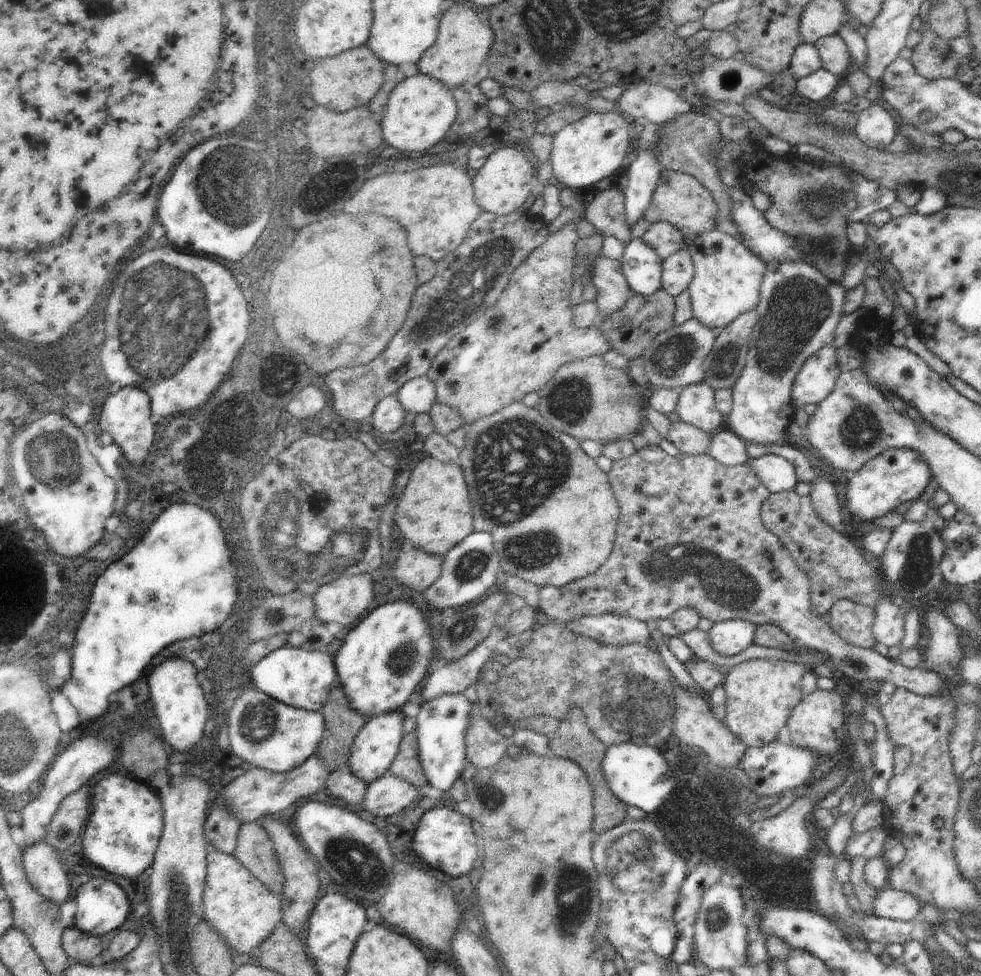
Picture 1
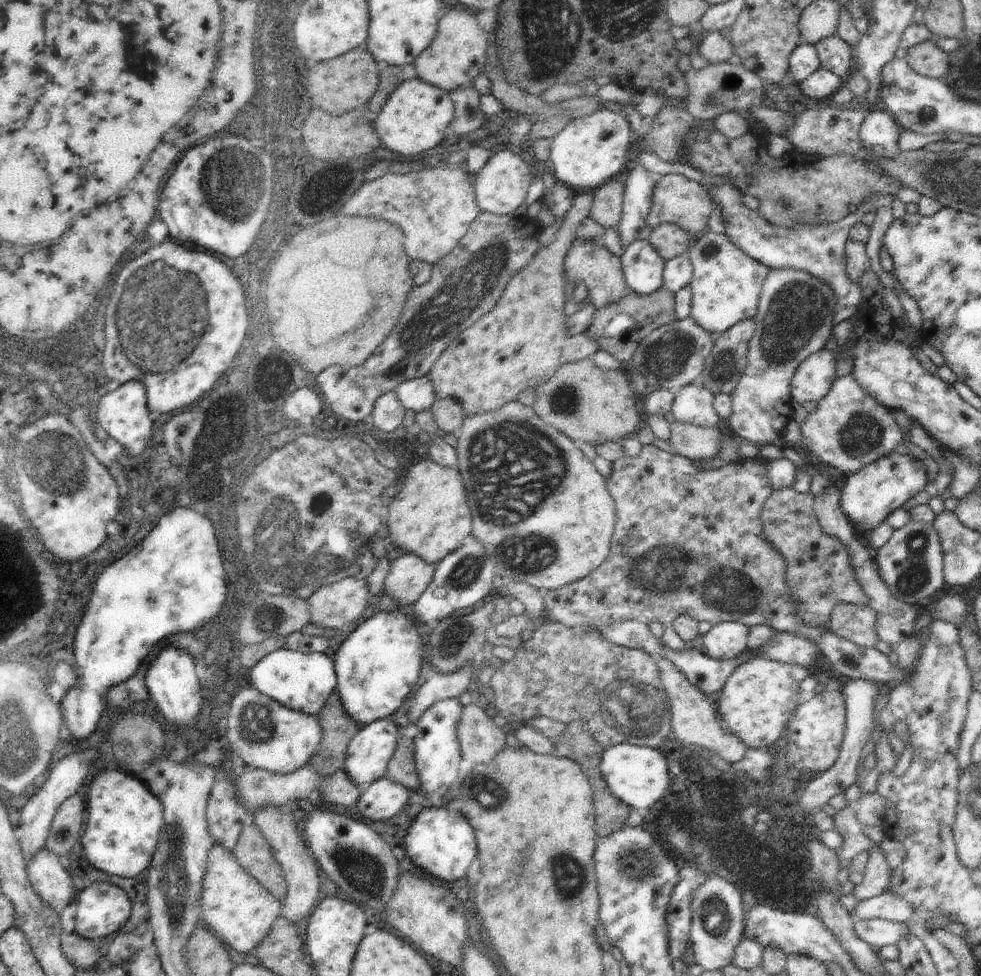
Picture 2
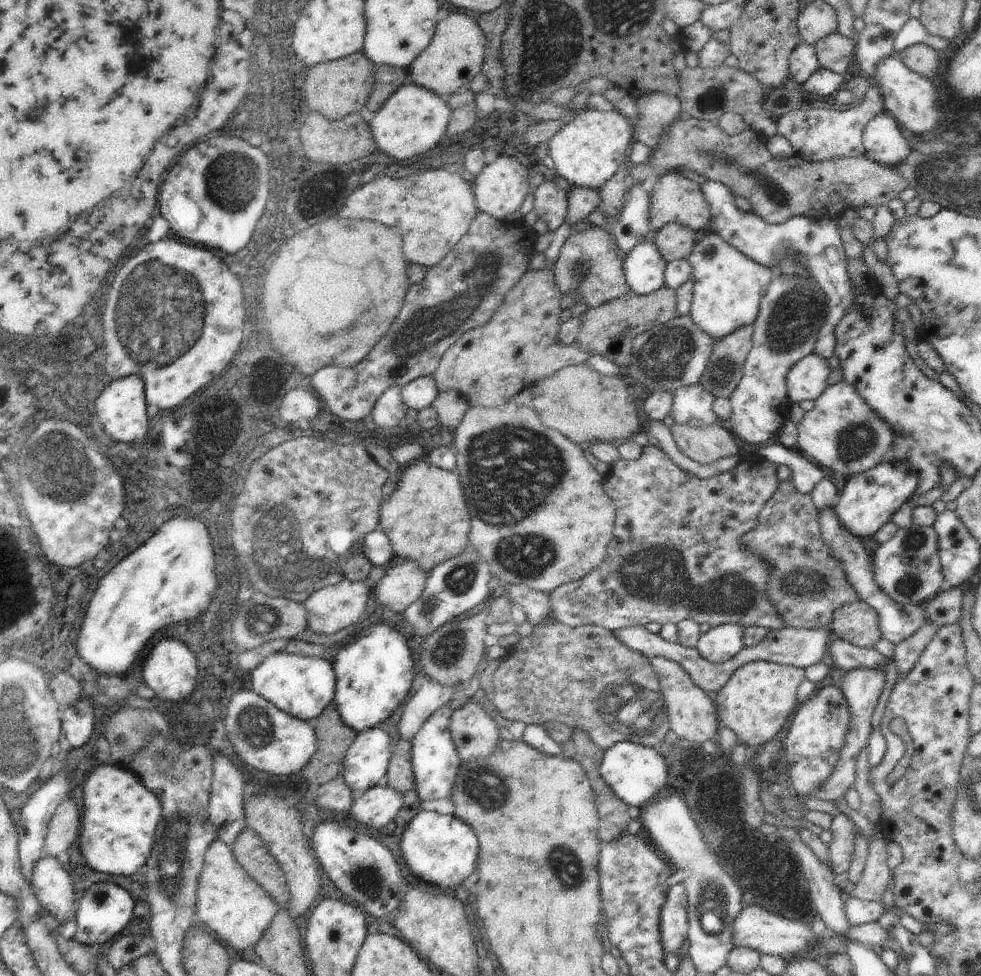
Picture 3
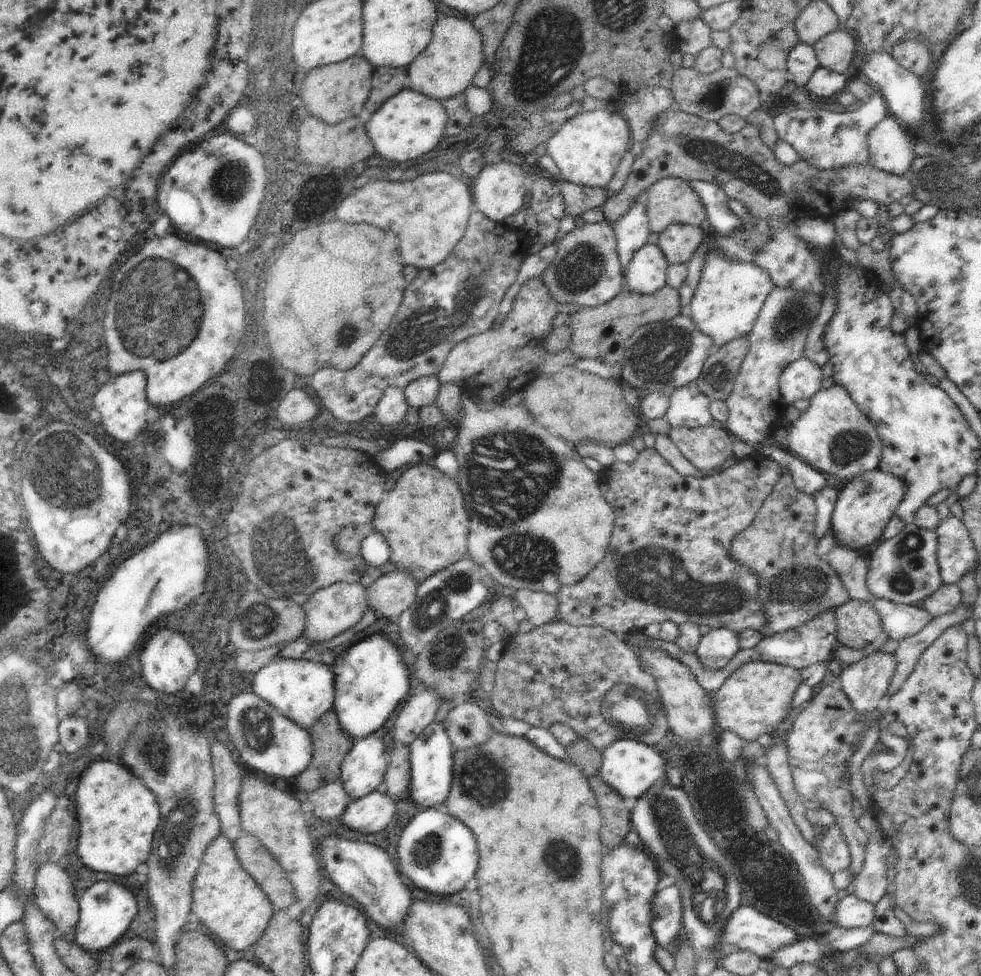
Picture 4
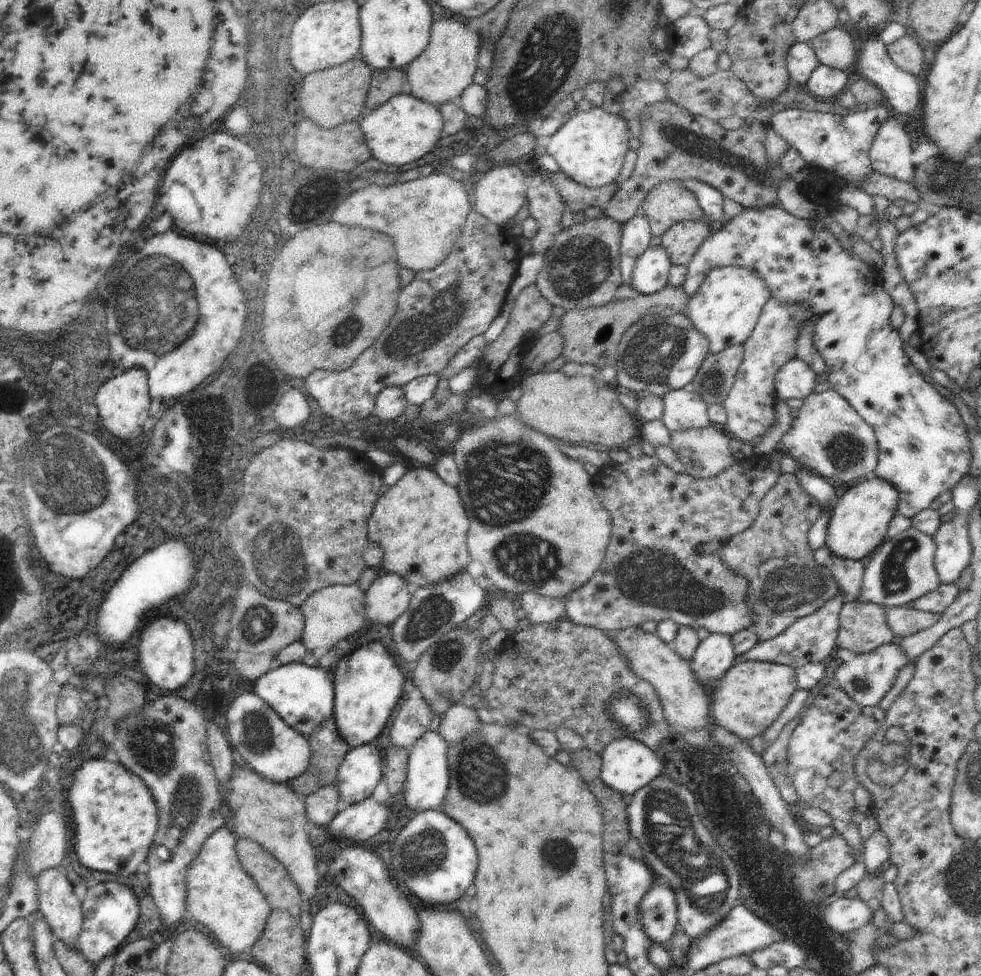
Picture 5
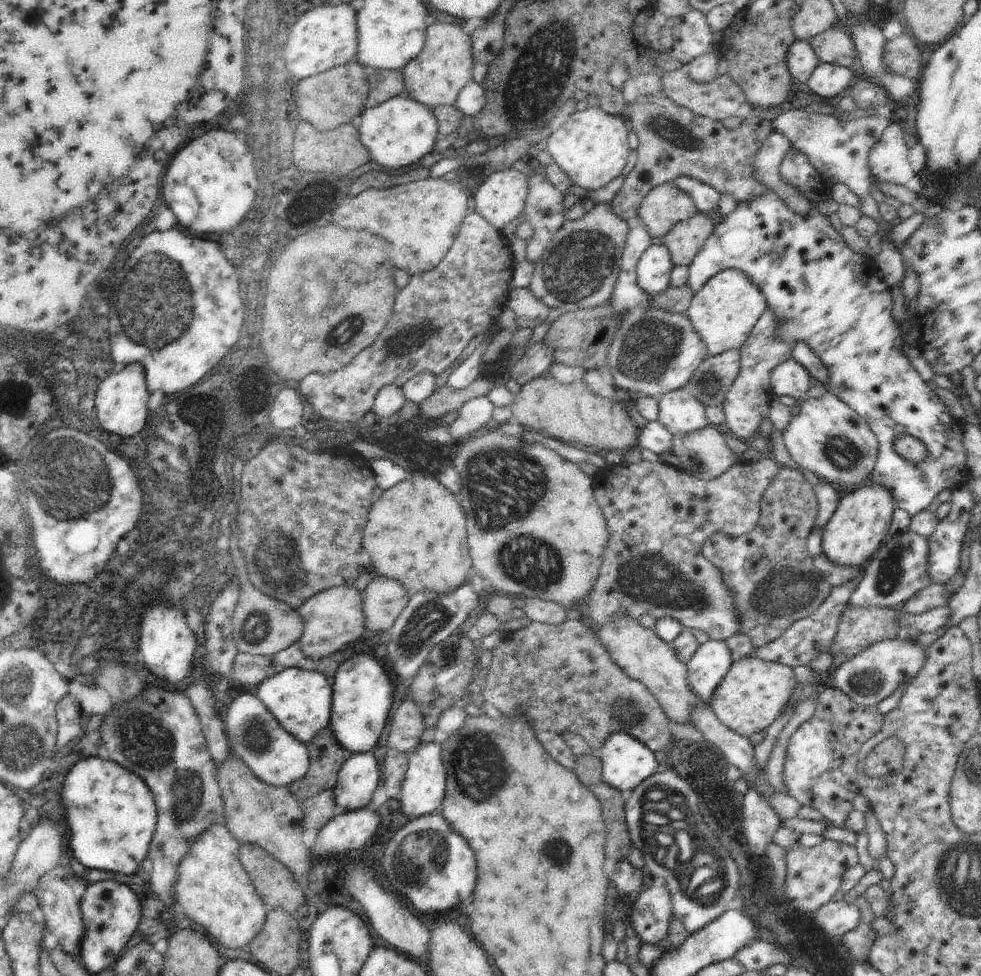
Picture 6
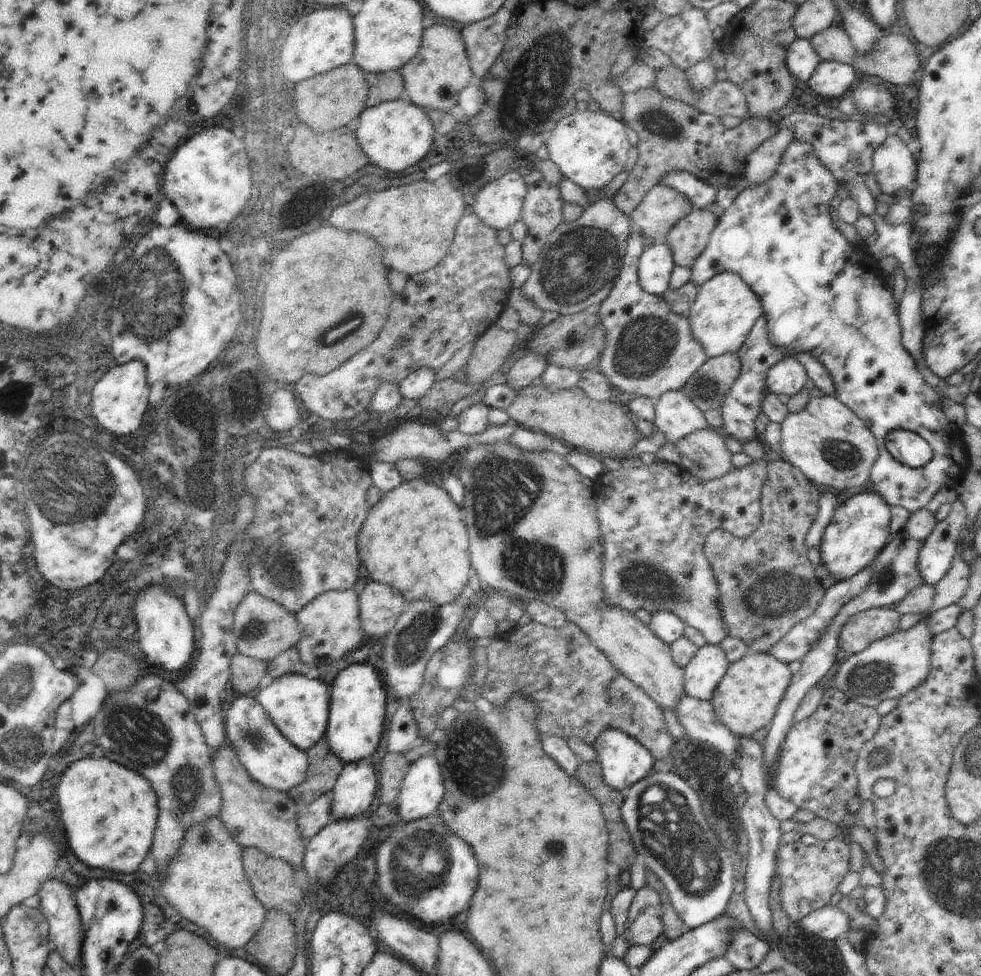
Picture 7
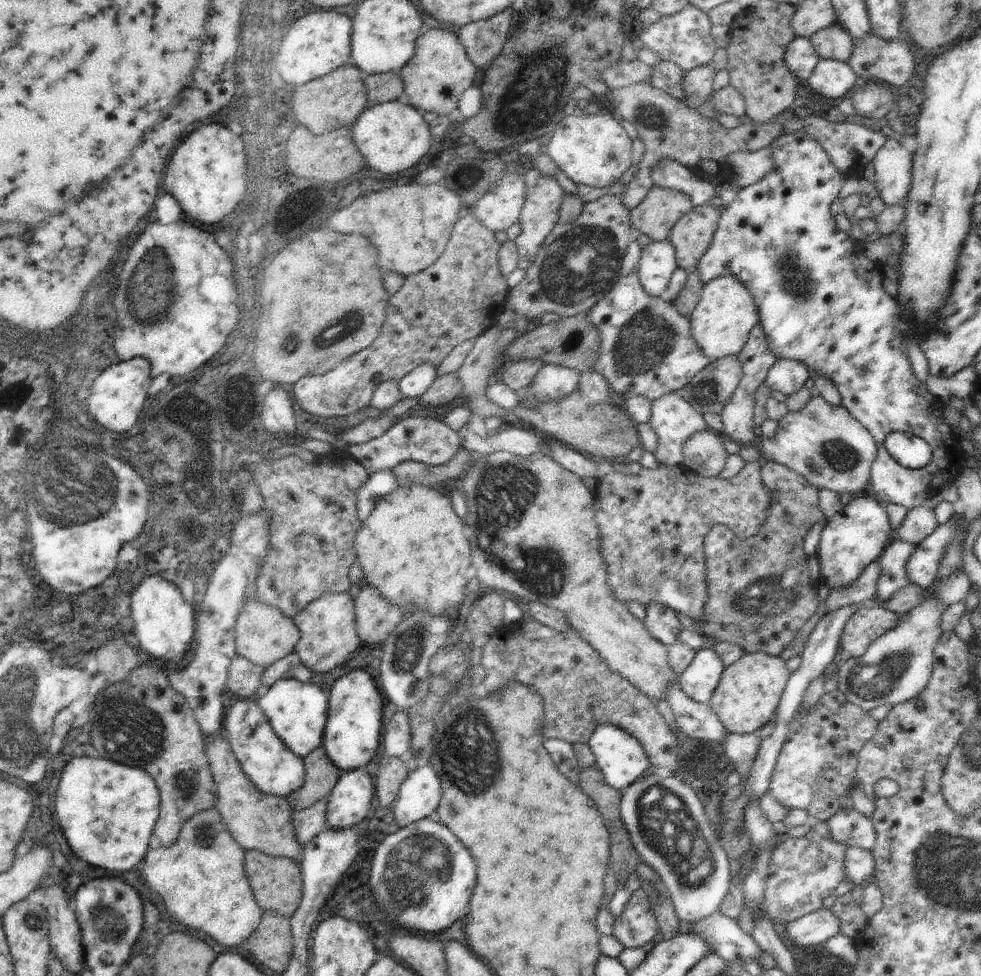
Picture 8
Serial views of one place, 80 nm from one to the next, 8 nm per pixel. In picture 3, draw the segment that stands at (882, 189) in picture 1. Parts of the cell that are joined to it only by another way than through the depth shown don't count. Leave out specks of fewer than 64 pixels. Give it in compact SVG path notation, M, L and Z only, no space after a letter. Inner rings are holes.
M706 181L700 185L706 202L709 204L712 232L719 234L727 243L737 248L748 258L761 265L774 269L780 257L790 253L799 258L827 296L827 313L821 331L818 333L813 352L826 360L834 354L836 346L834 329L851 307L855 292L848 277L847 254L839 235L839 226L829 218L811 219L802 215L794 215L788 221L780 224L768 224L754 211L743 211L735 205L735 196L729 188L722 188L718 181Z

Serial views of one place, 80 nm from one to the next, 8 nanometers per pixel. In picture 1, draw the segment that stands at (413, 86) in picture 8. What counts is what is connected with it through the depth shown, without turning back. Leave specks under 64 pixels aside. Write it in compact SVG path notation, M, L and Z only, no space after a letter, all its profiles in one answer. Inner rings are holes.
M463 3L452 5L442 15L434 44L417 62L419 72L443 82L448 88L458 88L463 82L472 78L480 70L482 63L487 61L494 39L493 30L480 24L475 11Z

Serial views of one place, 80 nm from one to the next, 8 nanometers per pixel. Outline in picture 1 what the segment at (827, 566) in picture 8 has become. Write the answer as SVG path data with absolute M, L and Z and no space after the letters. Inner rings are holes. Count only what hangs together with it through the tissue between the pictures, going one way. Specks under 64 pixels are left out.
M905 447L887 450L869 460L848 481L846 510L862 521L872 522L904 502L920 498L927 490L930 477L929 464L918 451Z

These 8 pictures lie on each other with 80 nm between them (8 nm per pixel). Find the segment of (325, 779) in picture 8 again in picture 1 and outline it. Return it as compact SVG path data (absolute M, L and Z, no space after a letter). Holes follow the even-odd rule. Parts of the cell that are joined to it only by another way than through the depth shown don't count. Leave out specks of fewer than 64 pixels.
M341 686L330 691L320 712L325 718L325 732L315 754L332 772L349 762L354 737L362 730L368 718L352 710Z

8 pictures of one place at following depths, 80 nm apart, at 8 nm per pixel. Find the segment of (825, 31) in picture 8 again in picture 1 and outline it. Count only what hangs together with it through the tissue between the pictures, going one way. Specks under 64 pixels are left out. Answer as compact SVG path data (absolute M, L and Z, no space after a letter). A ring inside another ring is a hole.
M838 33L820 38L814 46L818 49L823 68L836 76L853 66L848 45Z

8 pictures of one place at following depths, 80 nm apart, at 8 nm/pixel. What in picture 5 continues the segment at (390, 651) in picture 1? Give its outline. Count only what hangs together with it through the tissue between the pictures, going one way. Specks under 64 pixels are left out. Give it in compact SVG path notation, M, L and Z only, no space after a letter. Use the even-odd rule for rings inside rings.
M372 642L348 655L348 670L333 670L333 717L340 736L352 749L377 741L403 692L406 678L387 650L380 642Z

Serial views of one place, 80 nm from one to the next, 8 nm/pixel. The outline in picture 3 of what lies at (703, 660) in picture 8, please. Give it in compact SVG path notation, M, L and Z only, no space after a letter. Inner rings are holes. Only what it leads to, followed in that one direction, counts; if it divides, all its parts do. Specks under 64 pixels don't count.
M730 623L711 627L698 639L696 647L700 656L716 664L729 661L745 647L744 631L742 626Z

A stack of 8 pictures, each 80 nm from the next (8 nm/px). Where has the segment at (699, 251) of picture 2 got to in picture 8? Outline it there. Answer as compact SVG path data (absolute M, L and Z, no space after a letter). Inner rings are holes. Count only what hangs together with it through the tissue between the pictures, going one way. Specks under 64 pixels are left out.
M724 275L707 282L694 312L688 317L690 324L689 334L695 338L695 342L702 354L714 361L730 355L737 355L746 344L752 327L759 322L758 311L750 291L732 275Z

